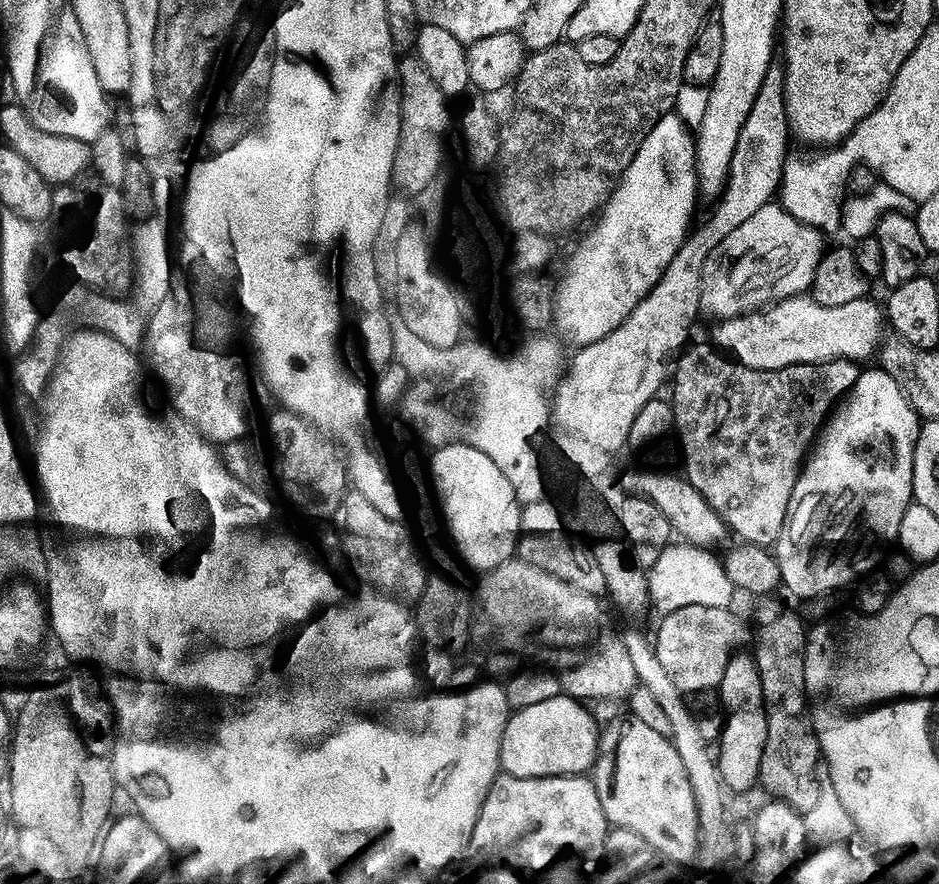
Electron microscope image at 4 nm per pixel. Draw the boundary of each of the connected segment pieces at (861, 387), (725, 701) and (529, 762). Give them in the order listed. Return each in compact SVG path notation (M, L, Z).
M879 366L865 367L861 371L854 386L846 393L846 399L823 425L800 469L800 477L796 479L788 517L774 545L785 589L788 587L799 598L820 596L838 589L839 584L851 585L857 579L856 572L864 574L871 569L868 567L872 564L876 544L882 543L887 536L897 535L902 514L913 503L912 451L921 423L920 416L889 374Z
M733 655L729 660L726 670L722 674L722 682L718 689L721 705L726 709L724 728L720 731L718 747L720 753L715 753L715 762L720 772L720 782L725 789L732 792L748 792L757 787L760 779L760 763L762 762L762 750L766 746L766 710L762 698L762 682L756 669L756 661L751 655Z
M563 694L513 711L502 730L500 767L503 775L527 780L547 776L582 776L596 761L598 727L585 705Z

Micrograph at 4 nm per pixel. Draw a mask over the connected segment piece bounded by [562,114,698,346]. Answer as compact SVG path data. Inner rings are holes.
M669 114L658 121L650 134L646 134L638 154L634 154L634 162L630 162L626 174L599 213L595 221L596 233L588 244L588 253L572 280L568 301L565 304L563 301L562 320L564 316L564 324L568 327L569 334L577 340L577 345L593 344L598 342L598 338L606 338L606 334L615 330L660 280L666 266L689 235L688 223L696 208L696 196L698 197L696 142L689 125L679 116Z

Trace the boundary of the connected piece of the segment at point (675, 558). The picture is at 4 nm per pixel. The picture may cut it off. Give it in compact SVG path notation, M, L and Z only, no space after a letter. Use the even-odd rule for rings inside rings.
M672 542L664 548L658 561L647 571L648 593L651 596L651 607L657 615L673 613L684 606L710 606L711 608L728 608L736 589L727 578L723 563L712 556L709 549L694 547L687 542Z

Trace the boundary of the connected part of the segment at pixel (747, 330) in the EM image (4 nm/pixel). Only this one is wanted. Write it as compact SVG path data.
M809 295L791 296L758 312L719 321L713 343L752 369L782 369L788 365L849 359L857 362L877 351L884 327L883 309L864 297L844 306L822 306Z

